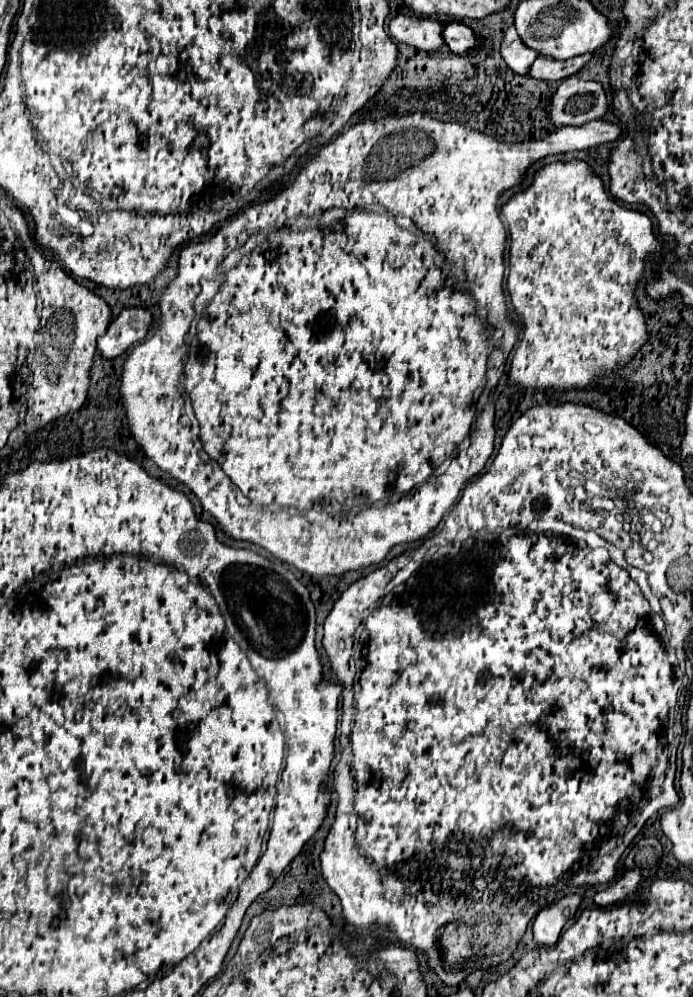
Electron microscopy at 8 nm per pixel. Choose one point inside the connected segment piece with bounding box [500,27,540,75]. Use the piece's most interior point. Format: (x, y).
(519, 57)

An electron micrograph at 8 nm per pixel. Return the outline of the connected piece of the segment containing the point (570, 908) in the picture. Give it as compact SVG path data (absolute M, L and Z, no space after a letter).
M570 895L570 897L560 899L556 905L542 909L534 919L534 927L532 927L534 941L542 947L552 947L558 941L560 931L566 925L566 921L574 917L578 905L580 905L580 897Z

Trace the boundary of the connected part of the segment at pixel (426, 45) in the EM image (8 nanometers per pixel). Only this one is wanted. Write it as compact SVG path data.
M396 15L390 21L390 35L406 45L434 53L444 45L444 23L436 19L422 19L410 15Z

